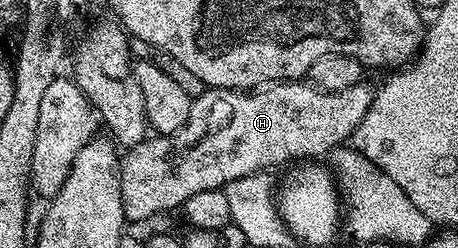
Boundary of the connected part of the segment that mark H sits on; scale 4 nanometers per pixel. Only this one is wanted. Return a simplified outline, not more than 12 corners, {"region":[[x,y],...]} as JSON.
{"region":[[363,81],[211,87],[171,139],[121,156],[127,220],[329,156]]}

